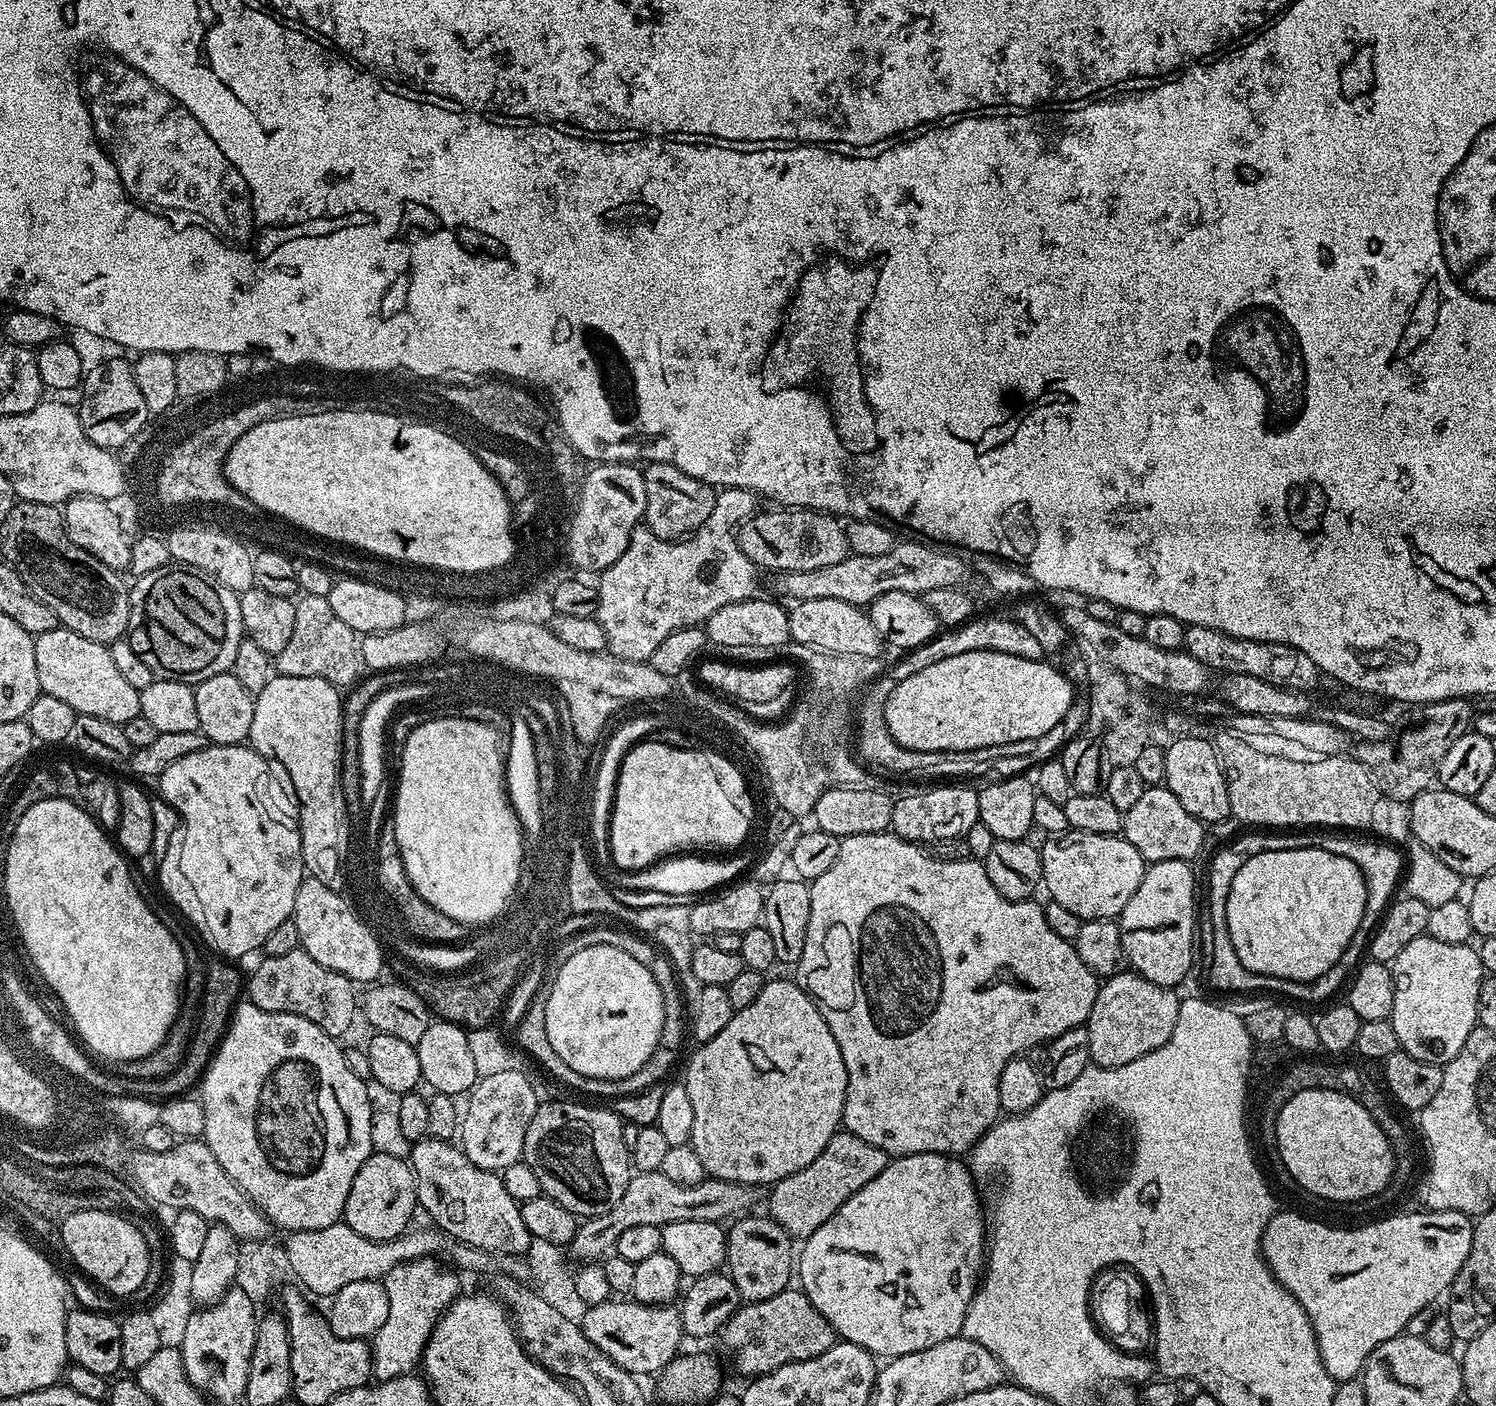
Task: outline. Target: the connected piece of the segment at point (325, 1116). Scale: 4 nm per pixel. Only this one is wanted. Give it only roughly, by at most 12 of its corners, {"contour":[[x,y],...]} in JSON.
{"contour":[[235,1006],[203,1141],[285,1233],[344,1215],[374,1151],[337,1037]]}

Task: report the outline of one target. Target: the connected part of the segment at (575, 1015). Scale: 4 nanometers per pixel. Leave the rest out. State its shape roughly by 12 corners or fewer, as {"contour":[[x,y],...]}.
{"contour":[[626,950],[569,951],[546,1035],[570,1070],[643,1073],[664,999]]}

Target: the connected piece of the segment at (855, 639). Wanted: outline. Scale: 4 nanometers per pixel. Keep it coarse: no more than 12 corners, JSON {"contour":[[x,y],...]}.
{"contour":[[838,598],[788,608],[792,644],[876,658],[882,641],[863,607]]}

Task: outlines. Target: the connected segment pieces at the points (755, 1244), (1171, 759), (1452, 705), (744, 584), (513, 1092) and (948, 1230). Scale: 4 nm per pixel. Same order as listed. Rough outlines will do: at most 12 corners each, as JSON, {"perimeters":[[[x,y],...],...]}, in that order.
{"perimeters":[[[771,1215],[728,1233],[726,1275],[741,1301],[794,1280],[793,1237]],[[1211,739],[1167,745],[1164,784],[1205,826],[1232,816]],[[1471,699],[1427,705],[1428,722],[1353,759],[1381,795],[1411,803],[1472,728]],[[725,488],[695,533],[632,531],[599,573],[595,620],[617,660],[651,661],[674,630],[753,599]],[[527,1071],[477,1079],[458,1146],[482,1170],[522,1159],[538,1097]],[[889,1159],[798,1252],[877,1358],[963,1333],[986,1212],[963,1159]]]}

